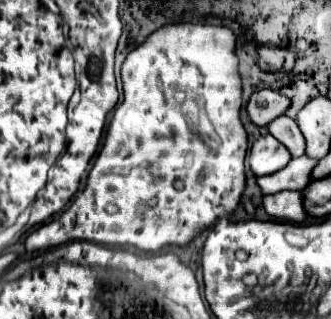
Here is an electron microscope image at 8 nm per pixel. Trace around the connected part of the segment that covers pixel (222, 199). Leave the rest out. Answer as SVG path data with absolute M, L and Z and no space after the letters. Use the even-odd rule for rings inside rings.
M176 23L163 25L161 29L157 29L155 33L151 33L141 45L137 45L123 61L121 67L121 81L123 83L123 103L117 105L113 118L109 124L108 132L103 141L103 147L98 152L97 159L93 169L89 171L85 189L81 193L75 195L73 203L53 221L43 223L41 227L37 227L33 233L29 233L29 237L25 239L25 249L28 254L35 253L35 251L45 251L57 245L63 245L67 241L93 241L93 243L101 243L101 245L133 245L145 253L151 251L161 251L167 245L179 245L185 247L189 245L197 235L201 235L207 227L215 225L217 219L223 219L225 215L231 217L241 201L241 195L245 191L245 153L247 153L247 141L249 135L241 123L241 75L239 75L239 59L235 53L235 35L233 31L223 25L210 25L206 23ZM198 107L205 107L221 143L217 145L217 151L213 153L213 149L209 149L191 129L189 129L189 117L183 113L182 109L196 109Z

